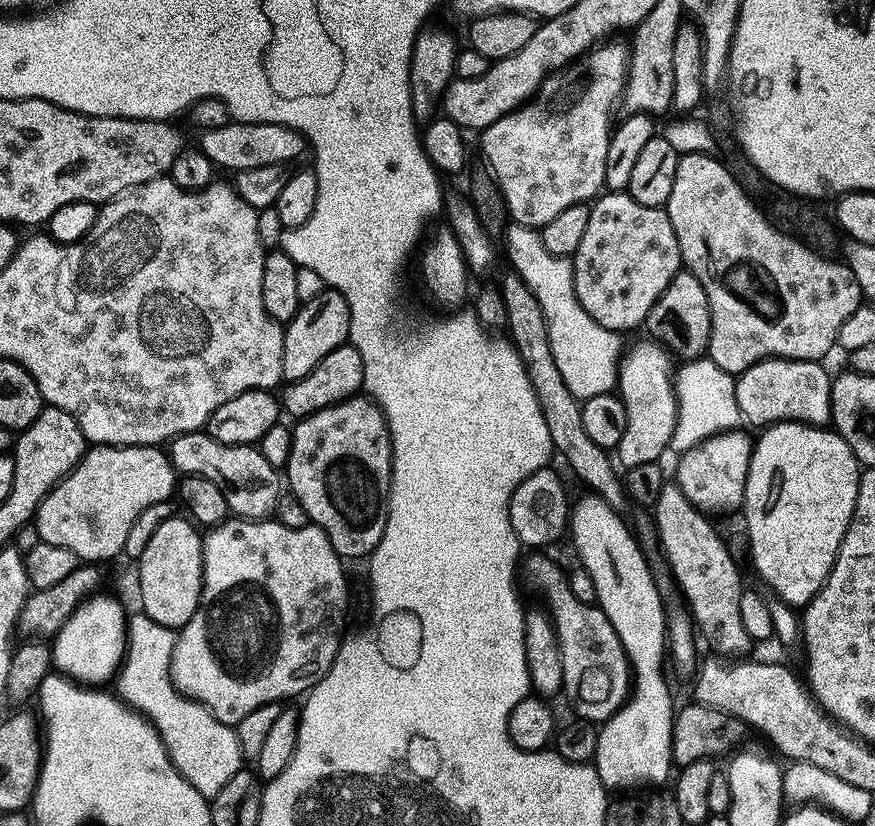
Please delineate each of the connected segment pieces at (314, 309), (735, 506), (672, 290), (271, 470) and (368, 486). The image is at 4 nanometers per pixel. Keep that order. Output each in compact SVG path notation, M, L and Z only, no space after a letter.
M326 290L318 298L307 301L284 334L284 380L295 382L306 378L322 358L349 343L351 334L352 311L342 293Z
M735 430L721 433L683 453L679 459L681 461L674 476L675 481L691 504L706 514L739 511L743 507L749 480L749 464L755 448L753 439L749 439L743 432Z
M681 270L648 315L646 328L652 331L649 332L651 339L664 345L673 357L680 359L681 356L684 362L705 359L712 337L712 311L710 298L706 298L706 290L702 290L702 282L698 282L692 272Z
M201 430L171 441L170 455L177 473L188 478L208 479L218 486L233 517L268 522L279 513L280 502L286 495L286 484L281 469L270 466L259 447L226 446Z
M353 398L299 421L292 428L292 453L288 459L288 467L286 469L286 484L290 489L291 495L296 496L298 502L302 502L302 510L306 510L309 521L328 535L334 550L341 560L345 562L351 562L351 560L367 561L371 558L378 550L378 546L386 534L388 499L392 497L392 435L388 429L388 419L385 418L384 411L380 408L380 405L371 398Z

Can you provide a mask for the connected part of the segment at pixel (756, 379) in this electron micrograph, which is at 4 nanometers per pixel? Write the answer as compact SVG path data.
M764 360L755 364L736 381L737 400L743 419L760 427L769 428L773 424L810 424L813 428L828 428L832 421L832 381L833 373L824 369L823 363L815 360Z

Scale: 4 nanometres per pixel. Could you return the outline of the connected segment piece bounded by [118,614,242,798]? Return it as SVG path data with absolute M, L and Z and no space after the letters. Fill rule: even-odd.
M143 614L133 615L129 621L129 650L126 661L118 676L120 680L119 695L141 716L147 718L154 725L168 749L172 763L176 765L180 775L189 780L206 798L215 798L226 785L241 771L242 753L240 740L229 725L217 720L211 712L195 699L189 698L176 687L172 679L172 655L176 652L178 636L171 628L163 628L149 616Z

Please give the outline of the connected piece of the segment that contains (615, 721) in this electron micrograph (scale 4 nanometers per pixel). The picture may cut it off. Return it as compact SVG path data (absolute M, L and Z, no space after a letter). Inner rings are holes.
M584 494L584 497L581 498L577 504L574 504L574 507L570 512L570 540L576 543L576 552L580 555L579 562L582 565L582 568L589 572L590 577L594 580L594 586L597 587L597 598L598 606L606 614L606 618L610 618L610 626L614 626L614 630L618 634L618 638L622 642L622 646L626 650L628 655L628 662L632 666L632 675L634 677L634 687L630 692L630 699L625 703L624 707L620 709L619 712L613 712L607 718L608 725L605 728L601 727L599 729L600 737L598 738L598 746L596 747L596 758L594 761L594 767L596 773L602 778L605 788L609 790L615 790L615 788L644 788L647 784L656 784L652 786L664 786L664 784L673 779L674 771L674 761L672 759L672 742L676 739L676 718L678 715L677 705L672 705L672 692L668 689L668 680L664 677L662 672L664 668L664 656L666 660L666 649L669 647L668 641L668 627L670 616L664 613L664 600L660 597L660 588L656 585L656 576L652 573L652 568L648 565L648 560L644 557L644 552L640 549L641 541L637 539L634 535L633 529L630 527L628 529L629 521L625 517L618 515L618 513L612 509L608 503L595 494Z

